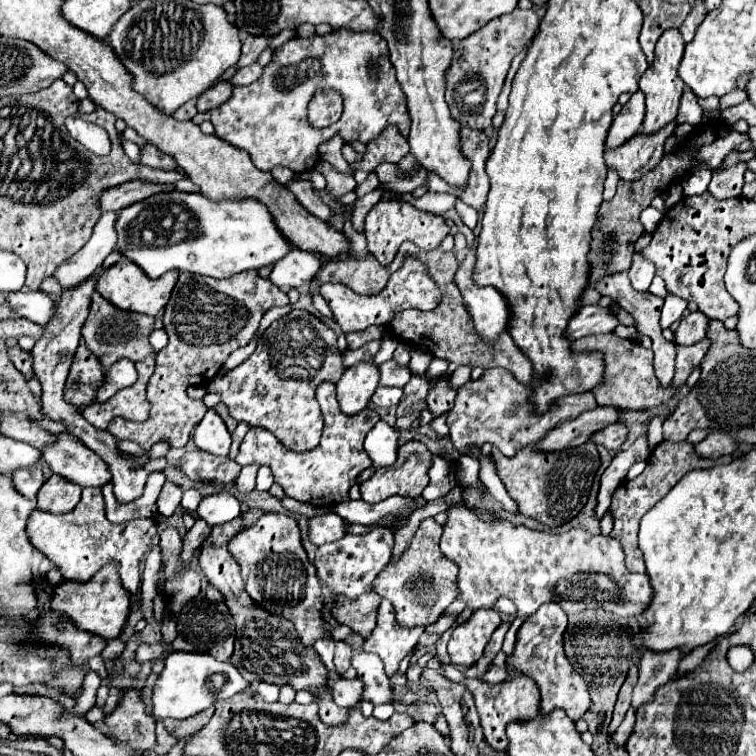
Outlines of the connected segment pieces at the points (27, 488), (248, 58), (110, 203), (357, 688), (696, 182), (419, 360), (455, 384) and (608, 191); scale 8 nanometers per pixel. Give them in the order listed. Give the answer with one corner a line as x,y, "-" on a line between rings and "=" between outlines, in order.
37,463
37,467
23,467
21,471
13,471
11,479
15,489
27,499
35,499
39,487
45,483
41,473
41,463
=
249,35
245,41
243,41
243,53
241,53
241,59
239,59
239,67
245,67
245,65
251,65
257,61
257,57
261,55
263,49
267,49
269,45
269,35
=
135,179
135,181
127,181
127,183
121,183
117,187
103,191
99,205
101,205
101,211
119,213
121,209
129,207
129,203
143,201
143,199
163,193
163,191
175,191
175,185
161,185
161,183
149,183
149,181
=
335,677
331,679
333,689
333,699
339,707
355,707
359,703
359,695
361,695
361,681
353,679
343,679
343,677
=
695,167
683,178
681,186
683,188
684,196
701,195
708,188
711,180
712,171
706,167
=
411,349
411,363
409,363
409,369
417,371
417,373
423,373
427,369
431,361
431,355
425,351
425,349
=
465,365
458,367
453,375
451,375
450,386
452,388
458,389
461,385
464,385
467,381
469,381
471,367
467,367
=
609,171
607,179
605,179
605,193
603,193
603,199
605,199
605,201
609,201
609,199
615,195
617,183
619,183
619,177
617,177
613,171

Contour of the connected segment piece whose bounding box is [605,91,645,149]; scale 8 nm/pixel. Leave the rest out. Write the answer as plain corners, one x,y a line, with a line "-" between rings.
637,91
623,105
621,113
615,115
615,119
609,127
609,133
607,133
605,149
615,149
615,147
623,145
625,141
629,141
633,135
637,135
641,129
643,117
645,117
645,95
641,95
641,91

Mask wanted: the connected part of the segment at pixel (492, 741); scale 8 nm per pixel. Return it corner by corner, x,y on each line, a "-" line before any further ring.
441,665
443,677
463,683
475,697
475,707
481,717
481,727
485,741
499,753
507,751
509,741
505,739
505,727
517,719
533,719
533,715
539,715
539,689
533,679
527,679
527,675
519,675
515,679
509,679
499,685
487,685
479,679
467,679
461,675
461,671
455,665

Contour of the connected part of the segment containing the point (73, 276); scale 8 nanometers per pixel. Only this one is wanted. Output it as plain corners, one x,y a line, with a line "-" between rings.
113,212
101,214
101,219
93,227
91,239
85,243
81,251
77,251
71,259
61,263
53,277
61,285
63,291
81,285
85,279
95,275
103,263
103,259
115,249
117,235
115,235
115,222
117,216

